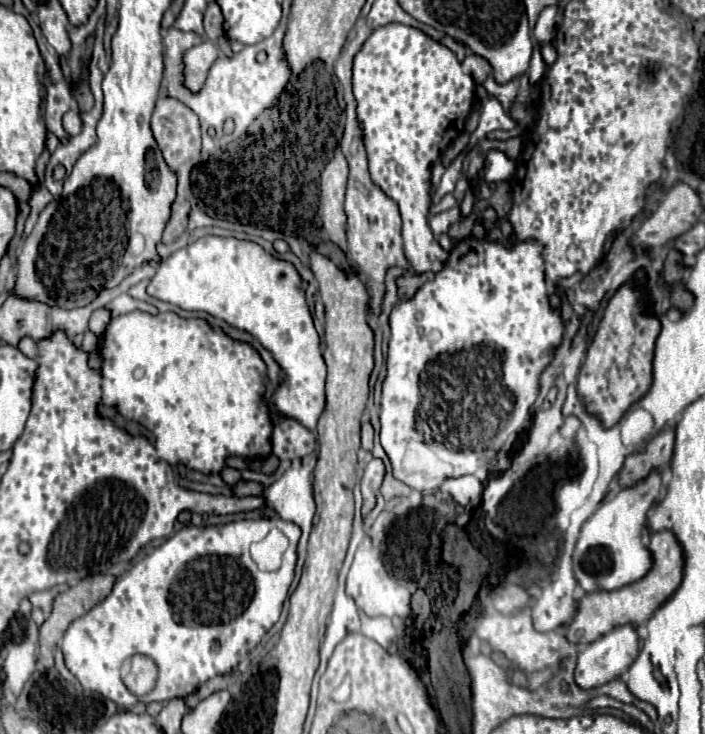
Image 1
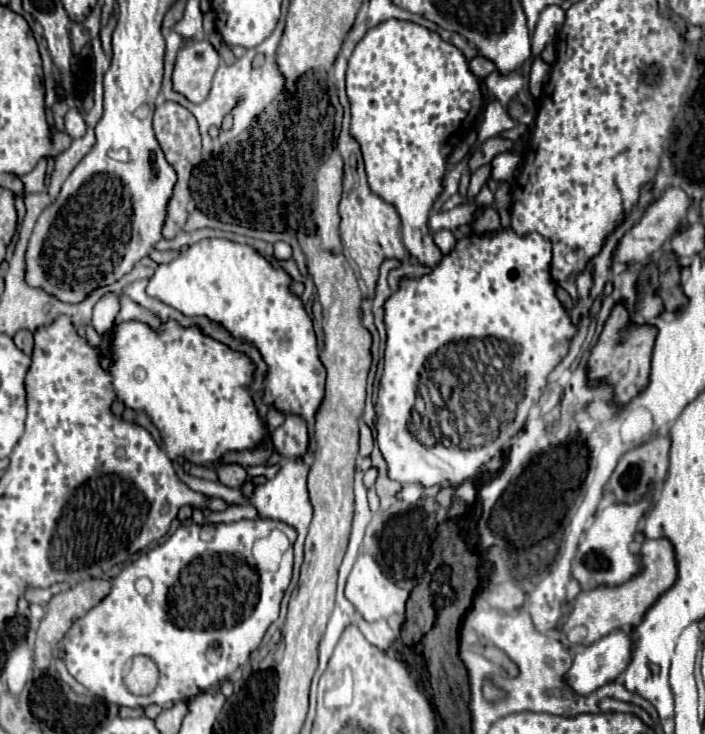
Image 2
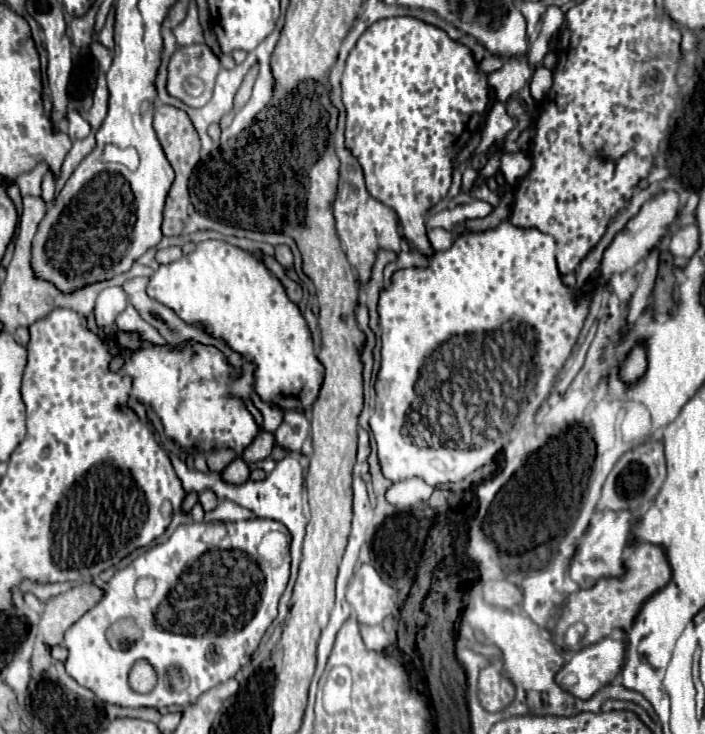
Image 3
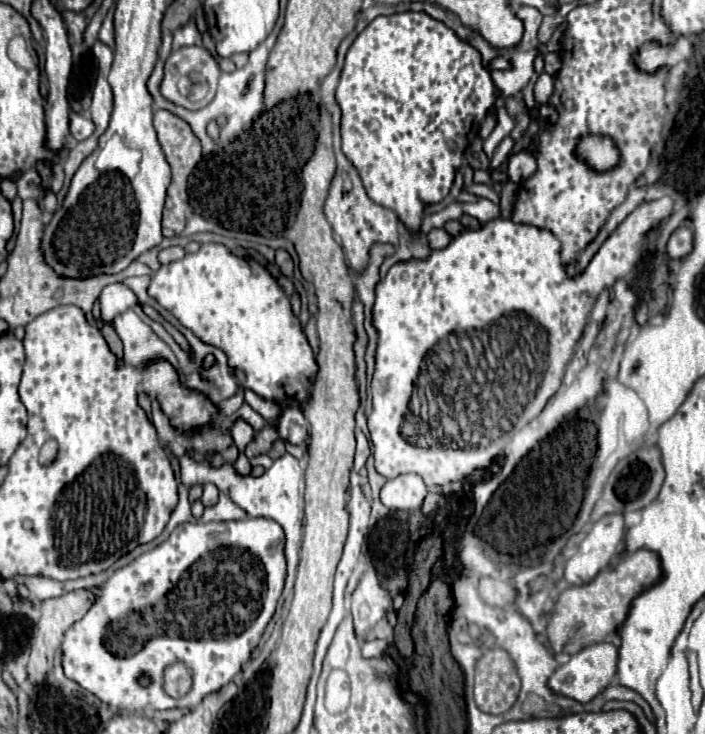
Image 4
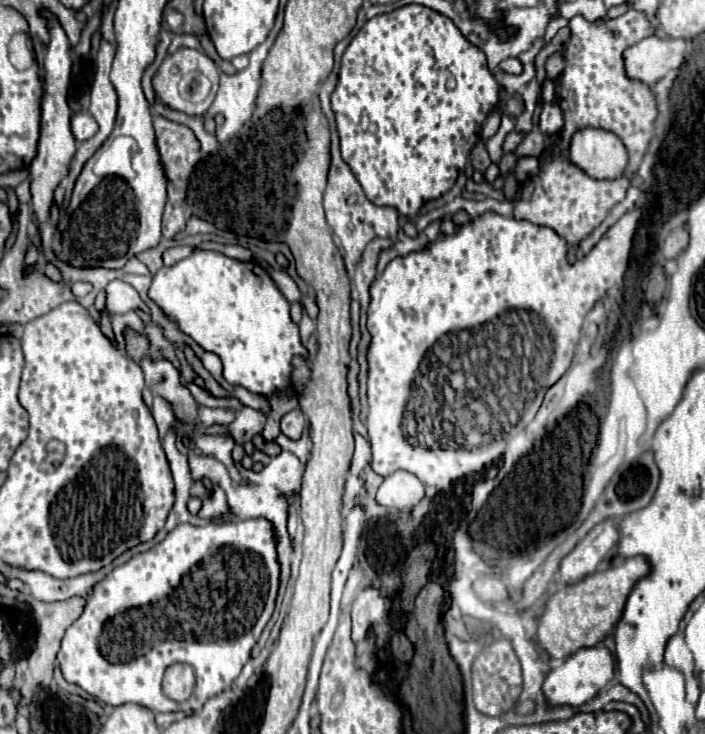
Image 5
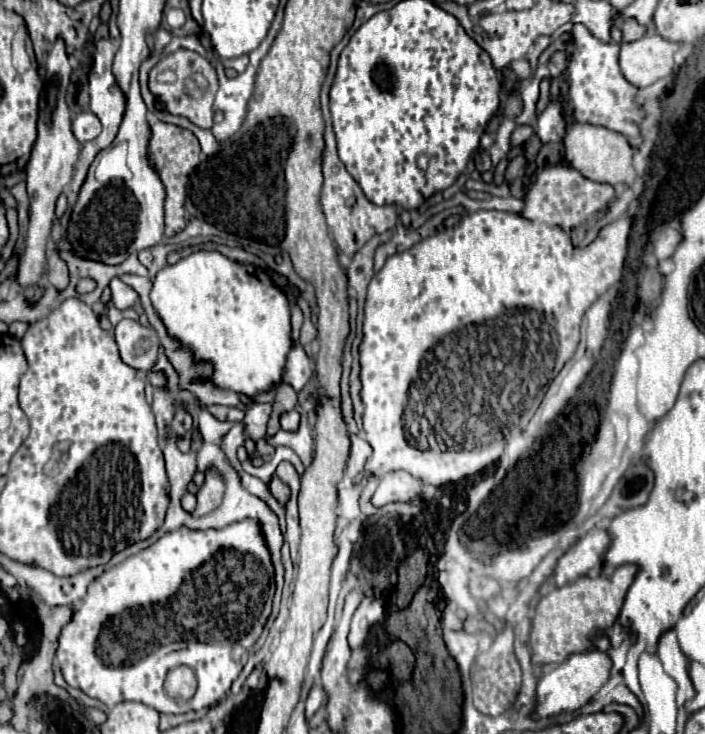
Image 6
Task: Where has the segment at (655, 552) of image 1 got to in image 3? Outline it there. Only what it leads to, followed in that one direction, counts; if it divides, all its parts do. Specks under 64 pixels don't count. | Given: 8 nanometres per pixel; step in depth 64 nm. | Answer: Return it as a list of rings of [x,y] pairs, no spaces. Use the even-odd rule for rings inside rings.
[[[640,542],[636,546],[636,550],[632,552],[632,556],[626,560],[626,574],[622,578],[602,578],[596,582],[594,588],[588,590],[578,590],[576,594],[570,594],[566,608],[562,610],[562,616],[556,622],[554,628],[554,642],[558,646],[564,644],[564,634],[566,630],[576,624],[582,622],[586,624],[586,636],[582,638],[580,646],[590,646],[606,636],[612,634],[612,630],[618,626],[622,630],[628,630],[634,622],[634,618],[638,616],[638,610],[642,608],[642,604],[660,588],[664,588],[670,578],[672,578],[672,570],[666,558],[666,552],[650,542]]]

